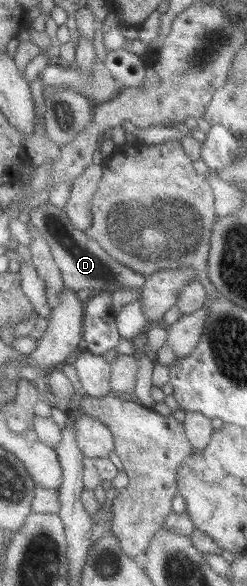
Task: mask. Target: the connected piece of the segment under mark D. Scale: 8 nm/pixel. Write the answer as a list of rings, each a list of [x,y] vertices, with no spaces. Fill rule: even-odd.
[[[51,203],[37,206],[29,215],[30,223],[41,233],[44,241],[51,247],[57,267],[63,274],[65,286],[71,290],[99,290],[111,294],[117,290],[137,290],[141,293],[148,276],[133,271],[127,265],[121,264],[112,254],[107,253],[96,240],[93,240],[86,231],[75,228],[68,213]]]

